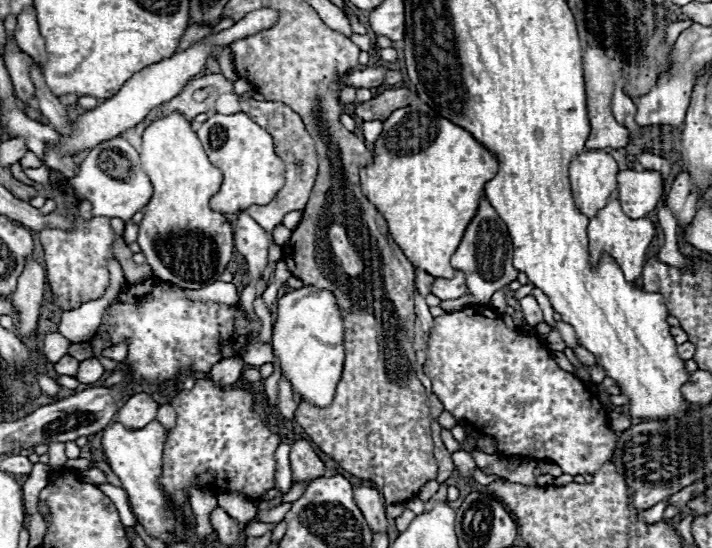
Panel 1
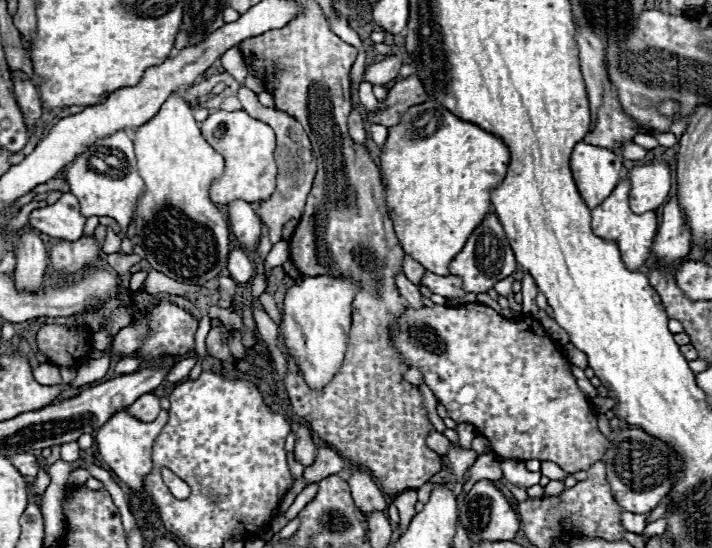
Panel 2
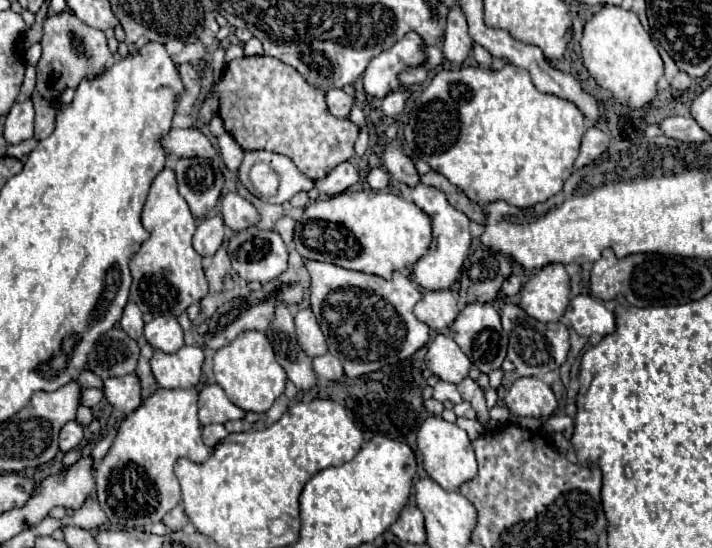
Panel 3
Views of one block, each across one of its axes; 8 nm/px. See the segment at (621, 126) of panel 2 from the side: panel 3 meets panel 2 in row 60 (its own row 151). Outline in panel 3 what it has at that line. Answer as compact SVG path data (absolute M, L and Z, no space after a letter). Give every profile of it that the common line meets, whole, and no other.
M592 126L588 128L588 132L582 138L582 146L580 146L580 156L576 160L576 168L582 168L590 162L594 162L610 144L610 136L606 132L602 132L600 128Z

